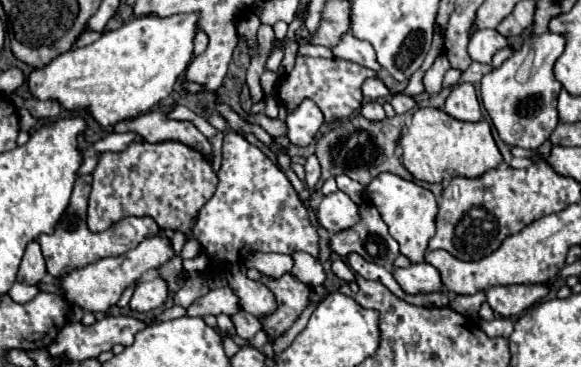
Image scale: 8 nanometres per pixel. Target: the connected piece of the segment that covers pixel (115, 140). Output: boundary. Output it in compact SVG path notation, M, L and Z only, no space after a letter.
M110 133L108 137L100 139L94 145L88 145L84 139L80 139L80 149L86 151L86 149L92 147L98 153L104 153L104 151L124 151L132 141L142 141L142 137L138 137L134 133Z

